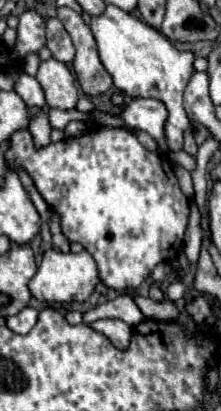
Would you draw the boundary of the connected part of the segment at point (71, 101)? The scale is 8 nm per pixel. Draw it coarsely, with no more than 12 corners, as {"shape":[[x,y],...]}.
{"shape":[[40,62],[36,80],[46,104],[72,110],[78,88],[66,64]]}

